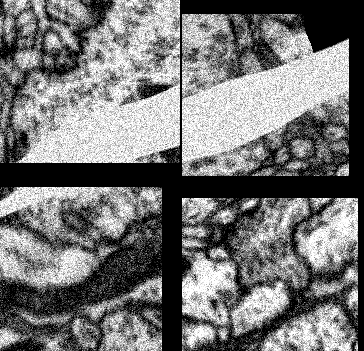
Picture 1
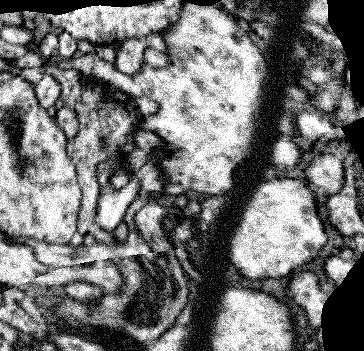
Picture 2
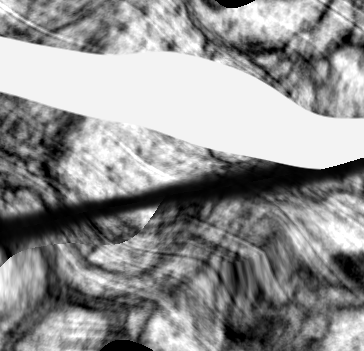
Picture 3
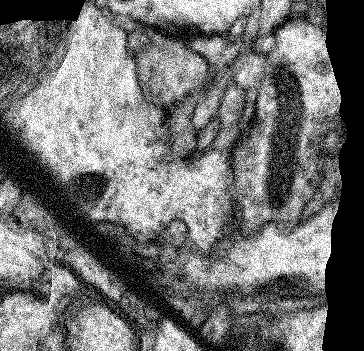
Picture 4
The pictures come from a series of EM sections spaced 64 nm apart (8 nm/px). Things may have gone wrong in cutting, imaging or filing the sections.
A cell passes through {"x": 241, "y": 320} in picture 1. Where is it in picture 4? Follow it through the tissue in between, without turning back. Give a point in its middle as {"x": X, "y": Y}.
{"x": 91, "y": 269}

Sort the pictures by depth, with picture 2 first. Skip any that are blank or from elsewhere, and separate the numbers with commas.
2, 3, 4, 1

